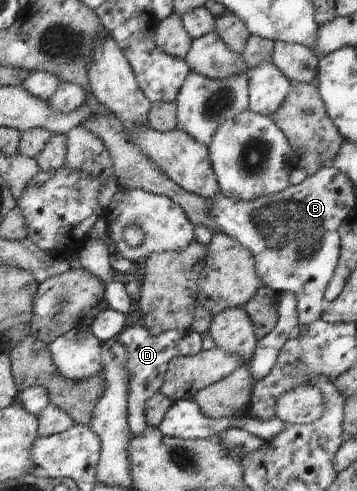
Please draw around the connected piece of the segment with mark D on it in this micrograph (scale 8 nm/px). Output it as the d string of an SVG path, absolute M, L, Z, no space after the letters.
M135 324L123 328L123 331L117 334L114 339L127 348L127 423L132 437L136 438L146 432L148 425L144 416L144 405L150 397L160 391L168 363L177 356L190 356L199 353L202 350L202 337L200 333L190 329L187 331L169 330L159 335L153 335L149 333L147 328Z

